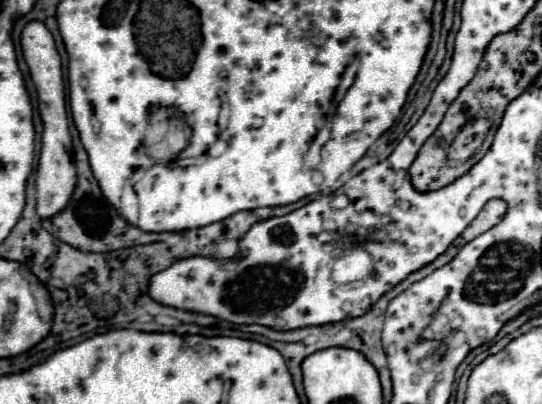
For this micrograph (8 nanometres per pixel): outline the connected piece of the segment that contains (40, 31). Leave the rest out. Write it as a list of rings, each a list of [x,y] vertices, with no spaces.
[[[31,20],[25,24],[23,34],[21,34],[21,48],[23,48],[23,58],[31,72],[31,80],[37,88],[39,114],[43,120],[43,138],[41,138],[43,146],[41,146],[41,158],[37,164],[37,178],[35,178],[37,214],[41,218],[51,218],[67,206],[67,202],[73,194],[73,188],[77,184],[77,172],[75,172],[75,164],[73,164],[73,156],[71,156],[71,134],[69,134],[67,112],[65,112],[61,58],[55,50],[51,32],[39,20]]]

